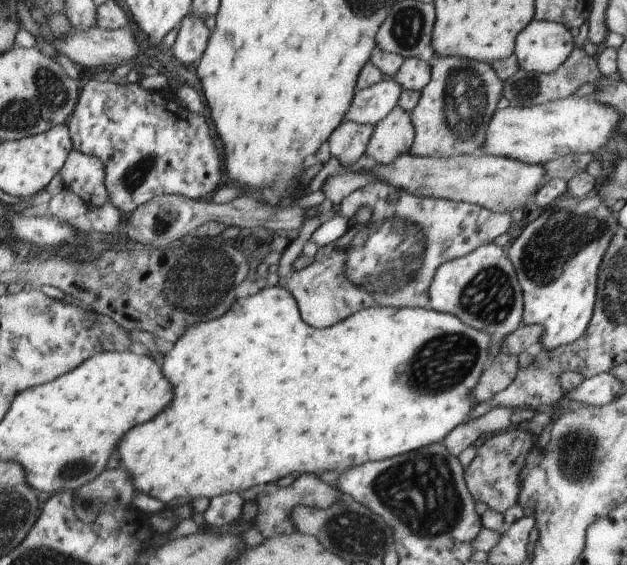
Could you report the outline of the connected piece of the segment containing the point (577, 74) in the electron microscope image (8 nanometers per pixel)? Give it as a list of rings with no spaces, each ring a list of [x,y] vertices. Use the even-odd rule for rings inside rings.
[[[573,48],[568,59],[564,61],[554,73],[541,74],[535,71],[524,71],[518,69],[510,79],[503,82],[502,95],[509,101],[512,107],[532,107],[532,105],[542,105],[549,101],[564,99],[572,96],[581,85],[594,83],[601,79],[596,58],[587,55],[584,49]]]

